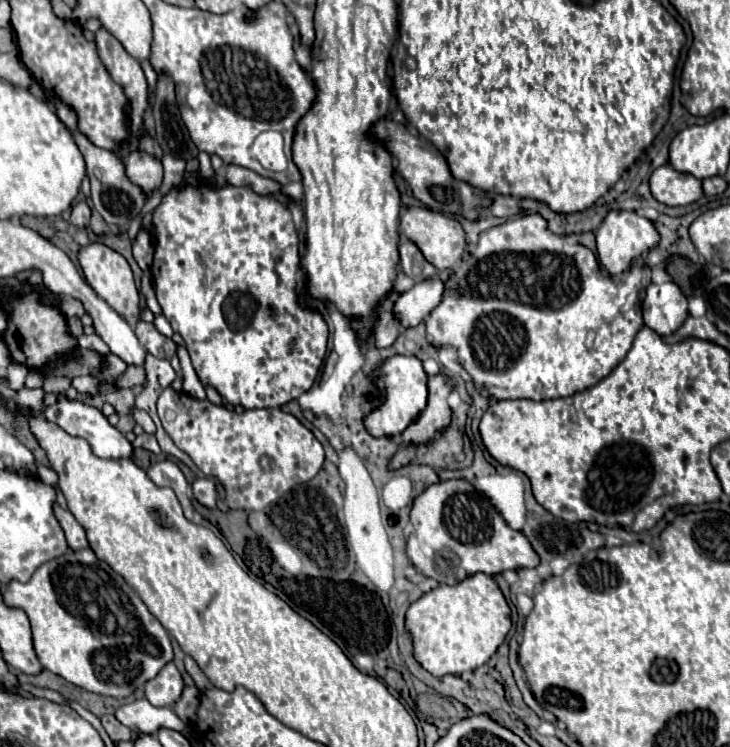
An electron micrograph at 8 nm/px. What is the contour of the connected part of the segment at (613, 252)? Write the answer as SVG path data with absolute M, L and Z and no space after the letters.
M610 211L596 229L596 245L598 259L604 269L610 275L618 275L630 267L632 257L640 257L642 251L656 245L656 227L652 227L650 219L640 217L634 211Z

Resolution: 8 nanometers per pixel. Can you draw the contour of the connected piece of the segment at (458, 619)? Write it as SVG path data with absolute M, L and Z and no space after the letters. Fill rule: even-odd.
M482 573L472 575L456 585L438 585L436 589L428 591L418 601L414 601L406 611L406 631L412 637L414 657L434 677L462 675L464 671L474 671L474 669L482 667L502 645L510 627L512 627L510 607L504 599L502 591L498 589L498 585L494 583L492 577L482 575Z

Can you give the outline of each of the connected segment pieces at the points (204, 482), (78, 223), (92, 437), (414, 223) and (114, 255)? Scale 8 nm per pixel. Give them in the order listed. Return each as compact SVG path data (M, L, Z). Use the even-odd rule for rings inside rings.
M196 479L194 481L194 487L192 487L192 493L194 497L206 505L208 509L216 509L216 499L218 499L218 491L216 491L216 485L212 479Z
M80 201L72 207L72 215L70 215L70 223L74 227L86 227L90 223L90 217L92 217L92 209L86 201Z
M60 395L60 401L56 405L50 405L46 409L44 417L50 423L56 423L66 433L76 435L76 437L84 437L90 443L92 451L100 457L106 457L106 459L132 459L132 443L116 427L112 427L108 423L108 419L102 415L102 411L98 411L92 405L86 405L82 401L66 401L64 395Z
M408 207L400 217L400 235L412 241L422 251L426 261L430 261L436 269L452 269L466 249L466 237L460 223L450 215L432 211L428 207Z
M98 241L80 247L78 249L78 261L80 261L80 267L84 271L88 285L96 291L96 295L102 297L126 321L134 323L138 319L138 313L140 313L140 307L138 307L140 293L134 285L134 277L132 277L132 269L130 269L128 261L118 251L114 251L112 247L104 245L104 243L98 243Z

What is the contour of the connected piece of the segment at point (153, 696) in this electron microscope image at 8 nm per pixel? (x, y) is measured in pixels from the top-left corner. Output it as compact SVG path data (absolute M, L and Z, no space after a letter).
M168 663L168 667L164 667L164 671L144 687L146 699L158 707L172 707L180 699L182 691L184 679L174 663Z

